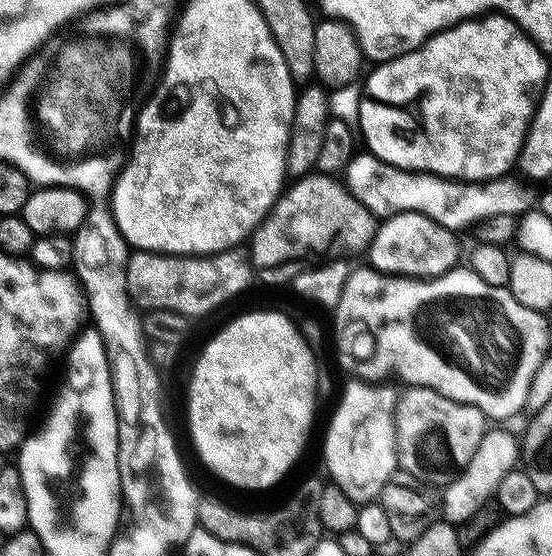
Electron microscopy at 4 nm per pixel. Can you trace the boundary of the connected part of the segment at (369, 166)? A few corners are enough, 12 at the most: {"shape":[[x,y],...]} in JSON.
{"shape":[[360,151],[345,187],[376,218],[416,212],[453,233],[519,216],[511,178],[410,172]]}

